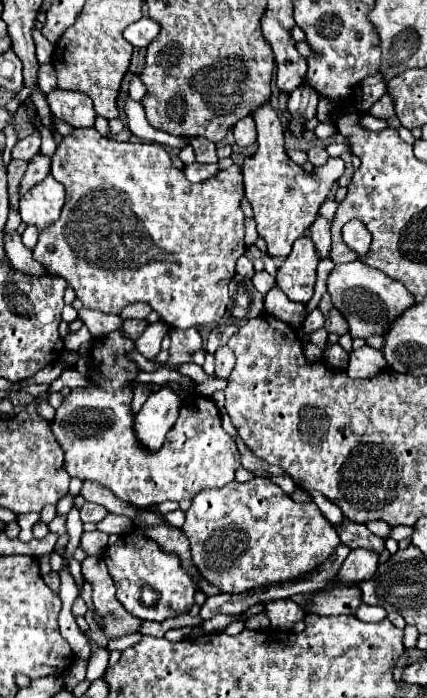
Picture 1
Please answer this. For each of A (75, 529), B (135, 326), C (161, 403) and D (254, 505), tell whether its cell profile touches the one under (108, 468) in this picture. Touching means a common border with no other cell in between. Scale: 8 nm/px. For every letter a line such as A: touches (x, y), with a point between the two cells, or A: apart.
A: apart
B: touches (125, 336)
C: touches (165, 434)
D: touches (211, 488)

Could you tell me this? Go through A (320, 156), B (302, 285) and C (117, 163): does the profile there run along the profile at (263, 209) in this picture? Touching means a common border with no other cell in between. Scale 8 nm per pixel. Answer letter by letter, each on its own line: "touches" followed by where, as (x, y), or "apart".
A: touches (323, 164)
B: touches (293, 244)
C: touches (243, 182)

